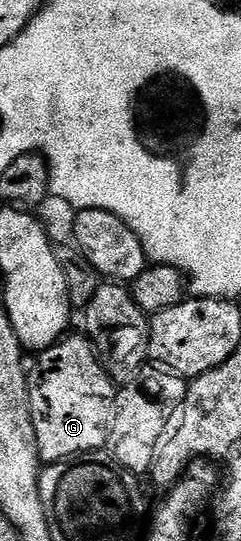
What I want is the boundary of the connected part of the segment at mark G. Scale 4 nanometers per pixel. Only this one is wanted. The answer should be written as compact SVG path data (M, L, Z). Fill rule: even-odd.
M68 334L34 357L27 385L37 430L37 450L44 465L95 454L109 444L111 415L115 412L117 385L95 352L86 335Z

